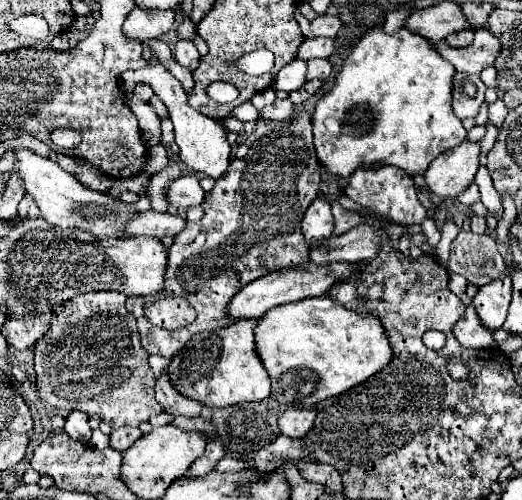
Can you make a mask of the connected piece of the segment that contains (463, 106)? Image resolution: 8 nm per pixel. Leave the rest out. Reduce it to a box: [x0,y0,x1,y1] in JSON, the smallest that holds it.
[452,72,484,118]

